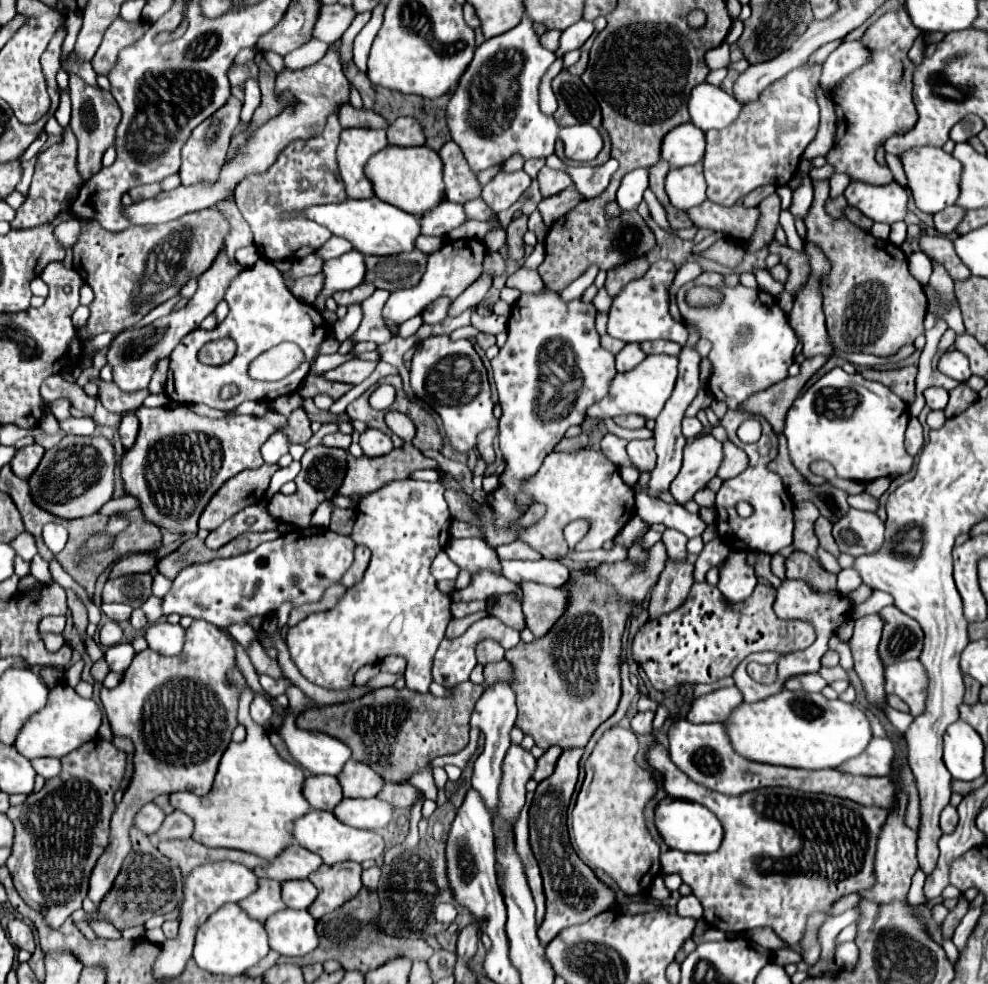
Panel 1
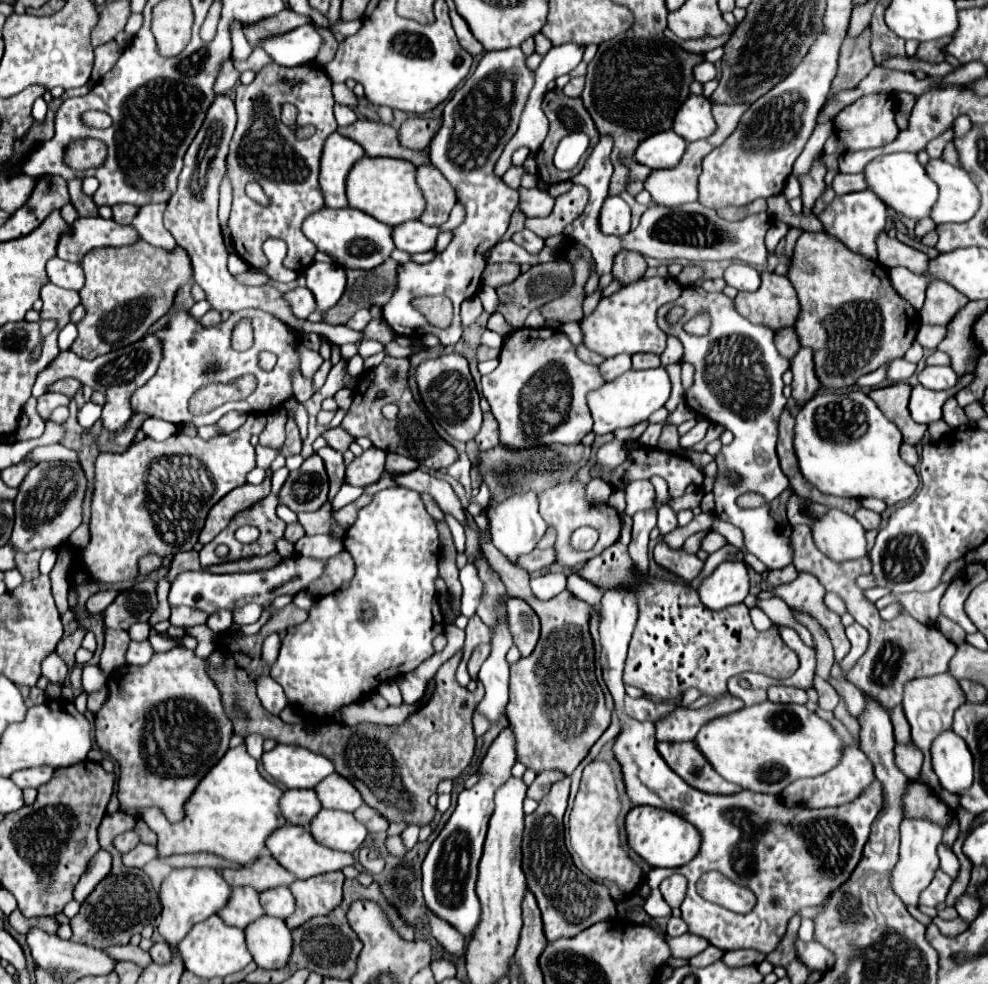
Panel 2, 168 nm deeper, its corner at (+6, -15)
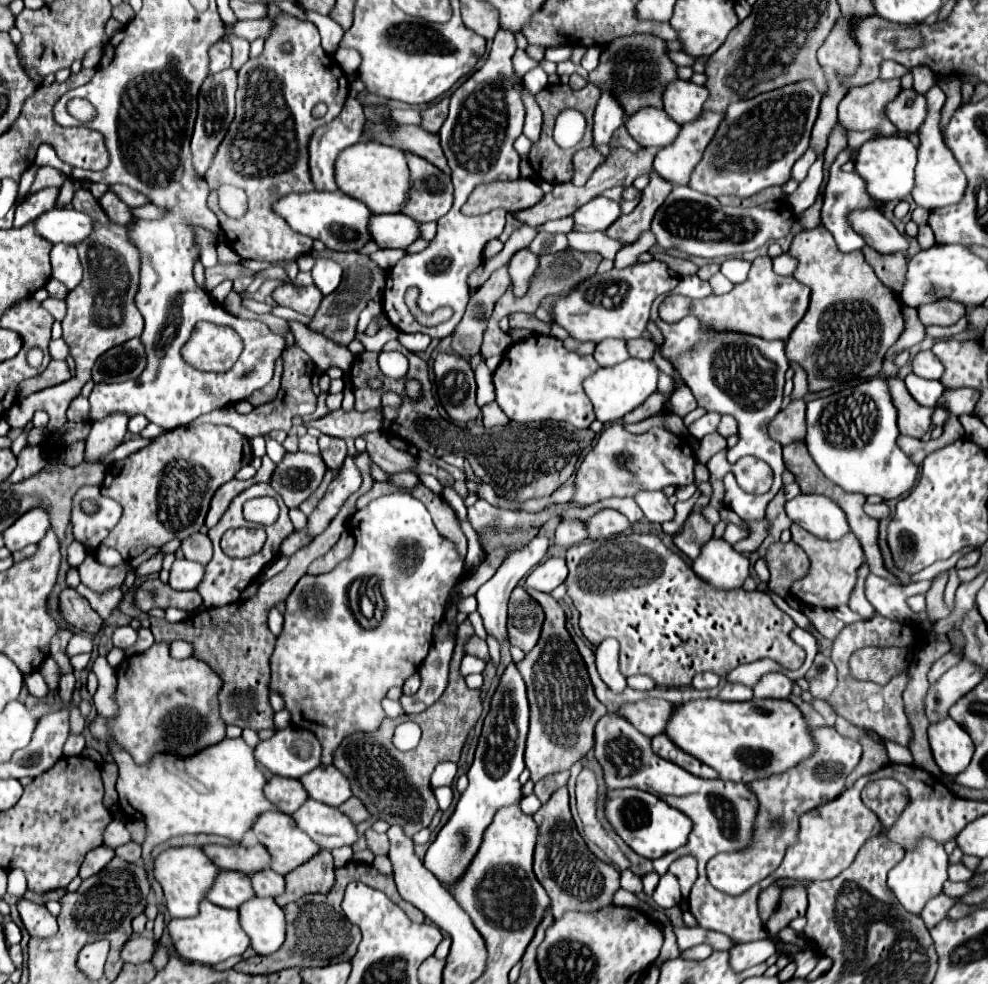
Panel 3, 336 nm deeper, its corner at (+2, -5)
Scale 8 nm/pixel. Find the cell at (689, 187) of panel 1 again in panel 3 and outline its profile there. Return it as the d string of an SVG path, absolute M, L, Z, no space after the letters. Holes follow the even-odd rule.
M703 112L695 122L681 126L679 138L655 154L653 168L671 184L685 186L693 168L699 164L705 146L711 142L723 114Z

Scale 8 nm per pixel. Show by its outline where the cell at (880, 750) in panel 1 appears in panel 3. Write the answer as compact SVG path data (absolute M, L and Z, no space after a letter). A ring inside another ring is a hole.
M813 728L811 738L815 738L817 746L811 758L799 762L799 766L793 766L785 774L775 774L773 778L747 784L747 788L759 798L759 814L755 818L755 842L751 842L747 850L723 852L707 862L709 882L717 890L737 896L769 876L781 864L786 849L798 841L799 816L835 798L845 786L847 774L861 760L861 746L855 740L843 738L835 728Z

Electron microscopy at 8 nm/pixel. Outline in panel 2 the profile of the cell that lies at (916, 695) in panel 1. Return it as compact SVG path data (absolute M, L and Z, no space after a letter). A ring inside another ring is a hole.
M937 674L937 676L929 676L929 678L915 678L909 680L903 688L903 712L907 716L907 722L911 726L911 738L913 742L923 750L924 761L920 774L929 780L929 784L934 791L938 791L941 786L936 774L933 772L931 765L930 746L933 740L951 728L953 724L953 712L965 702L963 692L957 684L957 680L951 674Z

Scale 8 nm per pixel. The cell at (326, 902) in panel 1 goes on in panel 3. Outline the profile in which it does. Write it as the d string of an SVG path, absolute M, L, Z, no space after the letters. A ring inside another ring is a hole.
M319 850L315 858L309 858L303 862L303 866L297 866L291 870L291 874L285 874L285 892L275 898L279 906L285 906L289 902L299 900L305 894L321 892L325 894L335 884L335 866L333 856L329 850Z

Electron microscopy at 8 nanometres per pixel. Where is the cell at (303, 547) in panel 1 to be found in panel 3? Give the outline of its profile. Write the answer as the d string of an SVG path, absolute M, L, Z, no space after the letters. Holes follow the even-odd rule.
M181 558L175 560L169 570L169 586L173 590L195 590L203 578L205 568L199 562Z

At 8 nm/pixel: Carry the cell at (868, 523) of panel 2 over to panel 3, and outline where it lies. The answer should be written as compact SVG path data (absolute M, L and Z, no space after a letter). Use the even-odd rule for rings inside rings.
M881 502L881 504L865 504L865 512L869 516L881 520L881 518L887 518L889 516L889 506L885 502Z

